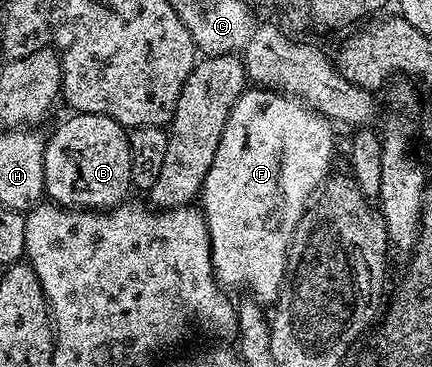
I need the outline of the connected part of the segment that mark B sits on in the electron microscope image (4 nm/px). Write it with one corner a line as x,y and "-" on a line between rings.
76,112
68,115
68,120
45,143
45,178
43,190
48,201
60,204
62,208
80,210
106,210
115,208
128,199
127,191
132,191
131,167
129,166
128,129
122,128
113,118
101,114

